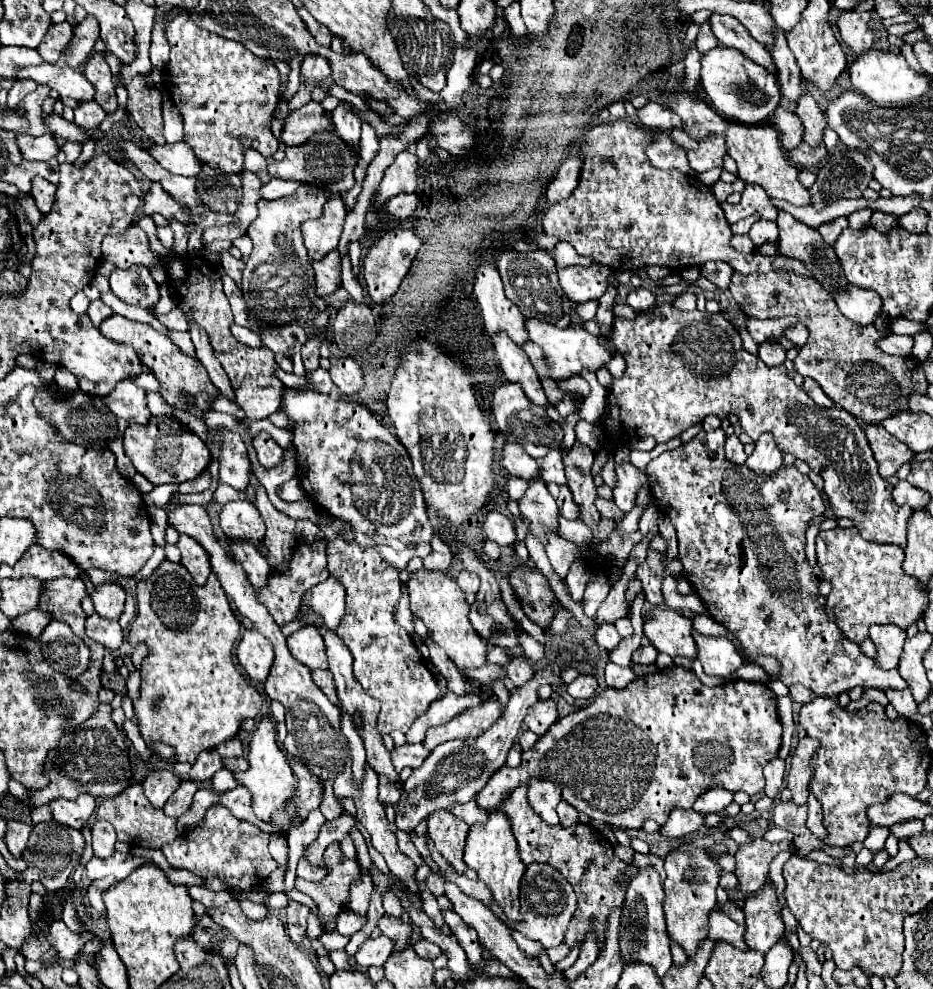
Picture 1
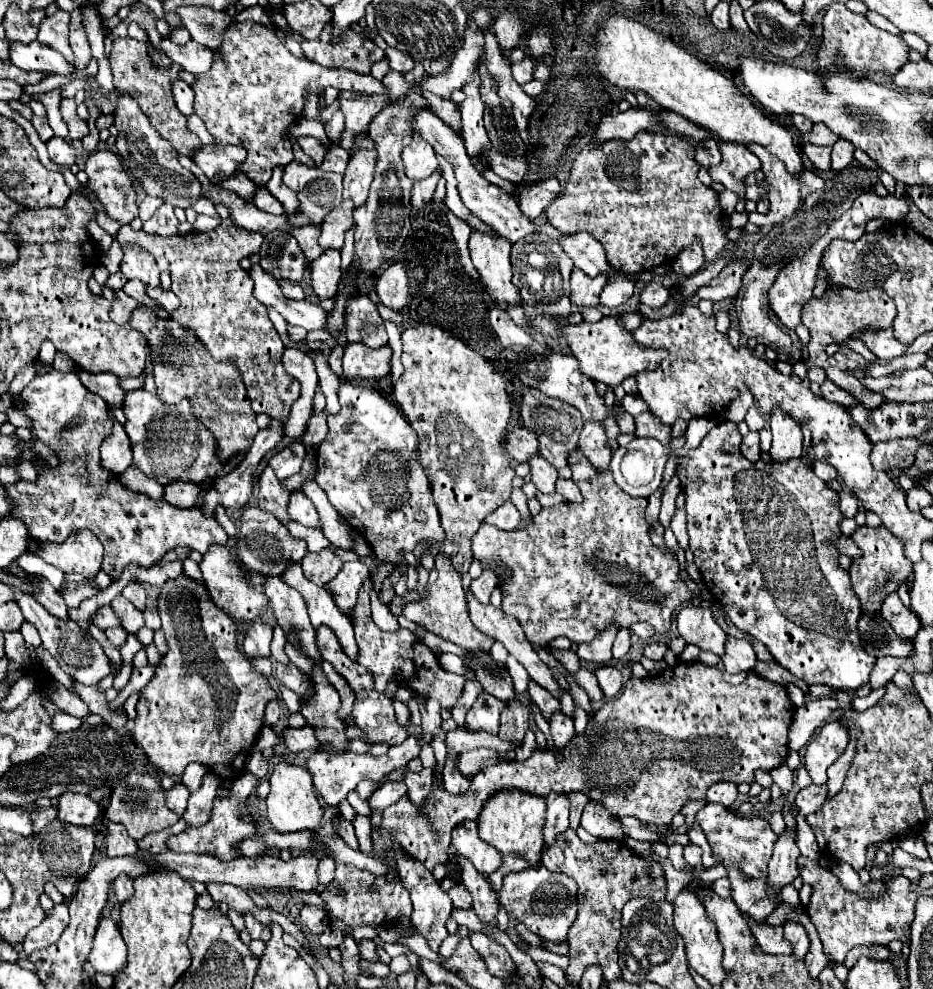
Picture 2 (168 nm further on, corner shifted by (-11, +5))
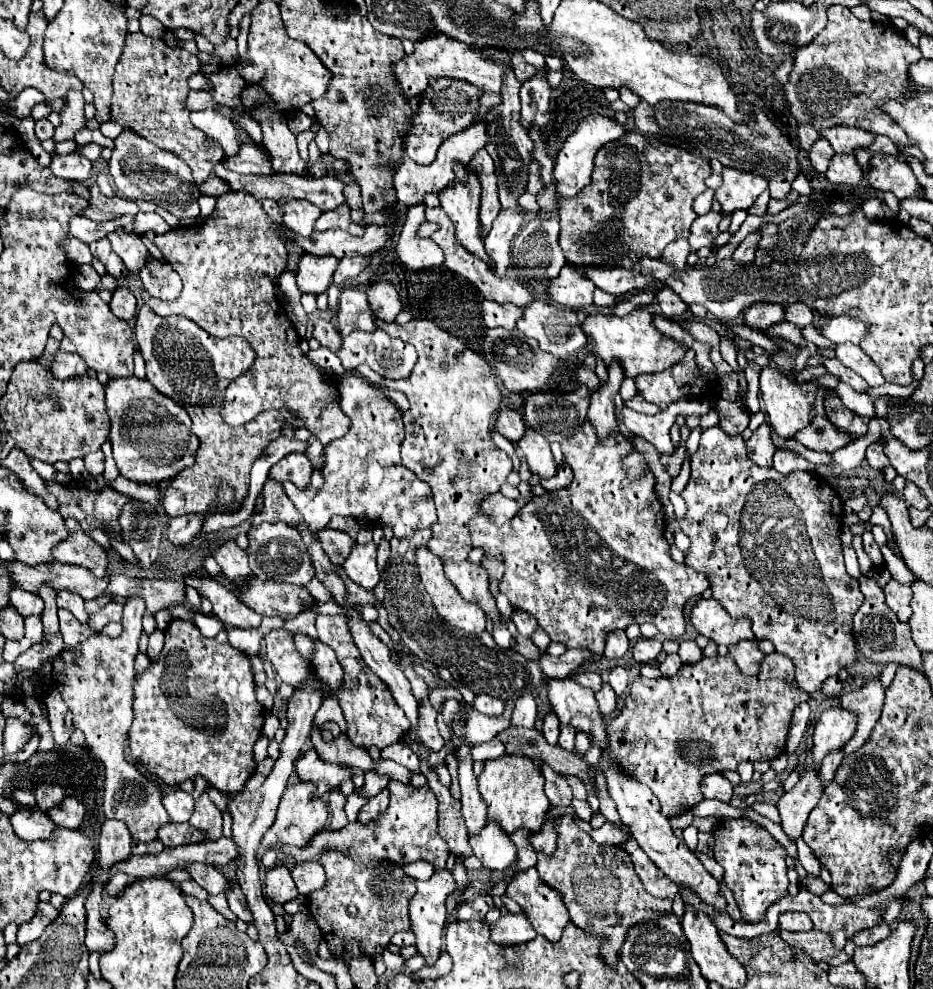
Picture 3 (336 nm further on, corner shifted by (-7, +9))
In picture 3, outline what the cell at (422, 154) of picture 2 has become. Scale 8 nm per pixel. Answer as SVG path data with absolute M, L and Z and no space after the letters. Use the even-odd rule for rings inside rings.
M457 79L431 81L429 91L425 91L425 97L421 99L421 109L409 131L409 137L405 143L405 153L419 165L433 163L441 141L445 141L445 137L459 133L471 125L473 113L477 113L477 109L479 109L479 91L481 91L479 87L473 87L473 85L457 81Z

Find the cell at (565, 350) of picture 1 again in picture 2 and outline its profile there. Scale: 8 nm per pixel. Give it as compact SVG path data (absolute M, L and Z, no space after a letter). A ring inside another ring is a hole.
M611 315L603 317L597 323L567 325L563 327L563 337L569 343L571 353L579 359L581 371L593 381L603 381L605 385L611 385L611 387L621 385L623 379L635 377L641 371L657 369L657 365L661 365L661 361L667 357L665 349L651 349L651 347L637 343L631 331L623 327L619 317L611 317Z

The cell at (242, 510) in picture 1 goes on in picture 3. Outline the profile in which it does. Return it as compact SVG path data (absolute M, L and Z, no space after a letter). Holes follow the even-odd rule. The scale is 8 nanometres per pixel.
M261 523L253 525L247 531L249 547L245 549L249 555L249 567L253 575L261 581L285 581L293 585L305 585L305 581L313 579L313 567L309 567L309 555L305 553L305 545L301 535L285 523Z

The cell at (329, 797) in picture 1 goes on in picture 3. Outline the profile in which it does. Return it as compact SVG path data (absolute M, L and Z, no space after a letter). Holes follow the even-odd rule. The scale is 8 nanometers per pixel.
M309 749L303 753L303 757L297 759L297 775L301 781L313 781L317 787L317 795L325 795L339 787L339 783L353 777L351 769L341 763L329 763L323 761L315 749Z

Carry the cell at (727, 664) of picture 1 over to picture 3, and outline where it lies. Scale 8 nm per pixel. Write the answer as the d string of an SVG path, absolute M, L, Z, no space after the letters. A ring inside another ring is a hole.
M739 641L737 645L729 647L729 655L735 659L735 665L739 667L741 673L745 675L753 675L759 669L761 659L765 657L759 647L757 641Z

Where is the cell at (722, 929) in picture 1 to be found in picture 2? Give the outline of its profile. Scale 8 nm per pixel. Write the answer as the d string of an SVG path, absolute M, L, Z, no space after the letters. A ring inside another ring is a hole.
M749 919L749 927L751 927L757 943L761 945L763 953L769 953L769 955L791 955L793 953L789 941L785 941L785 937L783 937L783 927L769 927L769 925L757 923L753 919Z

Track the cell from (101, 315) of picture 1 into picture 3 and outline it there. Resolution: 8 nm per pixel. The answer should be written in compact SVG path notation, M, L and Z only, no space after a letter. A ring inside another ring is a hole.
M117 287L113 291L113 299L109 303L111 311L119 317L119 319L125 319L125 321L131 321L135 317L135 311L137 311L137 305L135 305L135 295L131 293L129 287Z

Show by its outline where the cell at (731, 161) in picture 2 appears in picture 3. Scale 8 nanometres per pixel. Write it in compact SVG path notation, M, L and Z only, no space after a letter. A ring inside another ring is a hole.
M723 167L721 177L723 181L715 191L715 199L721 203L723 213L733 213L735 209L749 209L759 193L767 189L765 177L735 167Z

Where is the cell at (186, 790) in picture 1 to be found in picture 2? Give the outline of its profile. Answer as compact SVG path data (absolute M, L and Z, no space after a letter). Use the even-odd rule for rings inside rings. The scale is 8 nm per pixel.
M207 773L203 779L203 785L189 797L189 805L187 805L183 819L191 827L201 827L209 821L209 813L213 809L213 801L215 801L215 793L219 789L219 783L221 781L213 773Z

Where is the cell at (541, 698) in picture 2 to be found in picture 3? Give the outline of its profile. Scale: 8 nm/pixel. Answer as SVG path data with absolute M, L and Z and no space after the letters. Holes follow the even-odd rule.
M547 711L545 717L543 717L543 735L545 739L555 745L557 743L557 737L559 737L559 719L553 711Z

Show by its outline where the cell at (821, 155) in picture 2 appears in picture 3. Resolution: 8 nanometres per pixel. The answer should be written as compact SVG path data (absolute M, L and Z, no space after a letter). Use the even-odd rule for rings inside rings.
M817 139L809 151L809 159L811 159L811 165L819 171L819 173L825 173L827 165L829 165L829 159L835 155L833 147L829 145L829 141L825 139Z

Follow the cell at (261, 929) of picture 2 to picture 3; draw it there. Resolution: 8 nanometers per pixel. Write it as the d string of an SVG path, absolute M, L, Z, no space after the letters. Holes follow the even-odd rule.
M233 883L233 889L227 893L227 901L229 901L229 907L231 911L245 923L253 923L253 913L249 911L247 903L245 903L245 895L241 891L241 887L237 883Z

